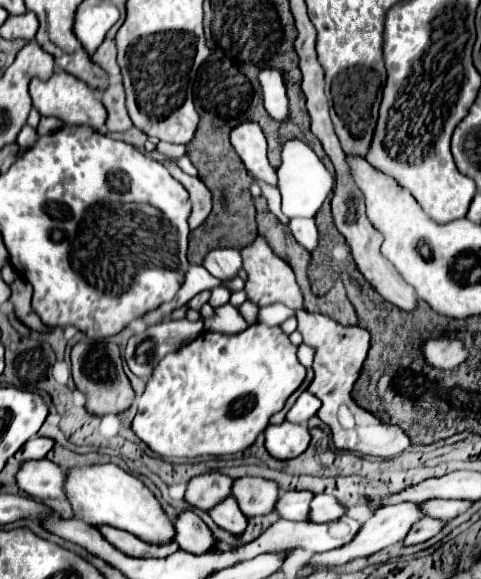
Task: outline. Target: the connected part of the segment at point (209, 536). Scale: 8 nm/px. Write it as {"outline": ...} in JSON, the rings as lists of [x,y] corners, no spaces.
{"outline":[[[191,509],[177,513],[177,517],[173,519],[173,527],[175,527],[175,541],[183,551],[201,555],[207,553],[215,543],[211,529]]]}

